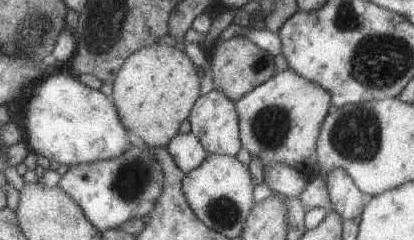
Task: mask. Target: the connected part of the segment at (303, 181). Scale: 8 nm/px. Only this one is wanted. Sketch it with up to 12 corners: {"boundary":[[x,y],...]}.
{"boundary":[[283,163],[264,168],[264,184],[299,197],[313,174]]}

